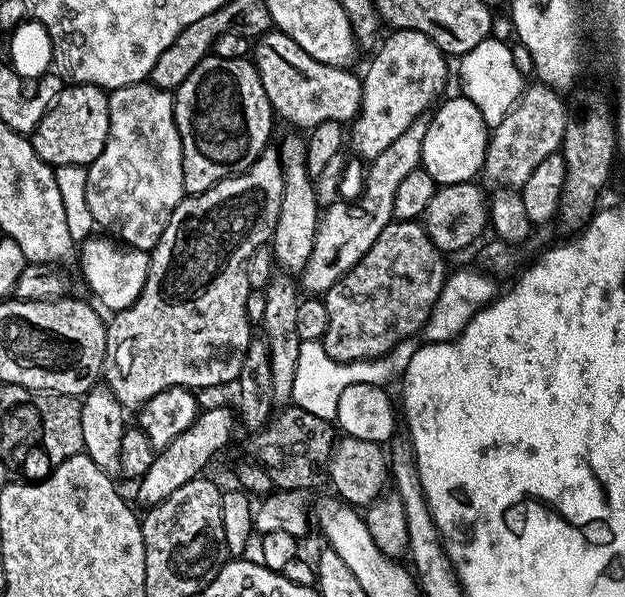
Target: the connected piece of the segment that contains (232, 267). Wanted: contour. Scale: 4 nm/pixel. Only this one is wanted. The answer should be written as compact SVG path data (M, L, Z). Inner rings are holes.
M274 148L263 150L262 155L250 165L242 174L235 174L228 178L222 178L212 188L208 188L202 194L192 194L183 197L181 204L172 212L164 232L160 236L154 249L149 251L150 267L144 288L135 302L125 307L113 315L114 319L109 319L106 328L106 359L102 361L104 371L104 382L109 389L113 390L118 397L118 403L123 408L140 408L156 392L164 392L173 386L185 386L187 388L199 388L198 386L222 386L225 382L233 383L238 377L241 365L244 362L245 352L252 339L250 333L250 318L247 313L246 300L251 289L246 275L246 261L256 252L256 248L267 245L273 239L276 228L277 216L280 215L281 193L284 190L284 180L282 179L282 164L279 158L279 151Z

